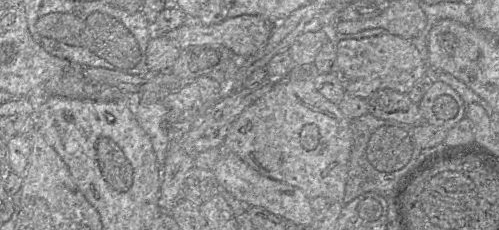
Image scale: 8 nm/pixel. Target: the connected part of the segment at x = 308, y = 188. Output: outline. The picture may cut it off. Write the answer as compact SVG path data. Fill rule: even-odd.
M311 77L278 78L269 92L235 119L228 129L221 149L234 153L259 174L302 190L310 200L325 197L333 202L342 202L352 150L350 121L338 105L317 91Z

